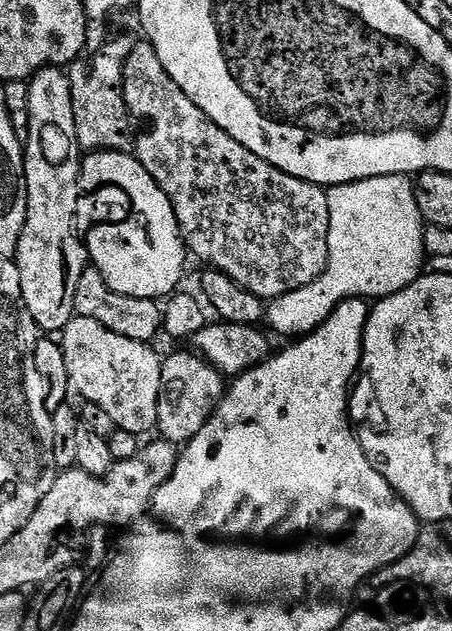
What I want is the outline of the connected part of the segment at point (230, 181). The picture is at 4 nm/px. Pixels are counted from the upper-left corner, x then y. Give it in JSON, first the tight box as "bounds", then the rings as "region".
{"bounds":[123,43,329,303],"region":[[[148,43],[134,44],[123,67],[123,91],[130,118],[141,121],[145,130],[135,137],[135,156],[147,167],[147,175],[159,183],[163,195],[171,199],[186,250],[211,269],[218,269],[227,279],[239,283],[251,295],[268,303],[275,297],[297,293],[315,283],[327,267],[329,234],[329,194],[320,185],[295,179],[259,159],[243,143],[235,143],[167,75],[159,55]]]}

